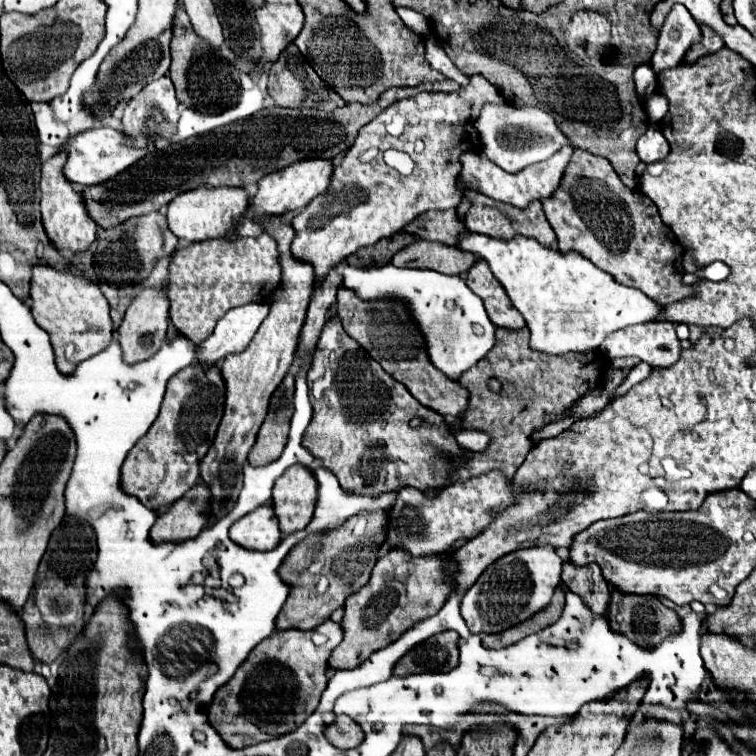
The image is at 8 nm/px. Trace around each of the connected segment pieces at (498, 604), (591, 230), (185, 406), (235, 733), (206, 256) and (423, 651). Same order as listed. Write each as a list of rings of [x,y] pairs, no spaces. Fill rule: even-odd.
[[[554,547],[518,549],[494,561],[462,599],[462,617],[474,633],[500,633],[544,609],[560,585],[562,559]]]
[[[574,149],[562,183],[550,199],[542,199],[544,213],[556,233],[560,251],[578,251],[622,285],[644,291],[660,305],[670,305],[692,293],[682,283],[682,247],[666,227],[654,203],[640,191],[632,191],[616,175],[612,163],[584,149]]]
[[[192,363],[186,371],[174,375],[166,387],[158,419],[130,449],[122,465],[122,489],[138,497],[146,507],[164,511],[194,487],[200,479],[200,461],[208,453],[222,419],[224,399],[226,383],[222,383],[222,373],[216,365],[204,371],[202,363]]]
[[[326,619],[322,625],[310,631],[290,629],[290,631],[276,631],[270,637],[266,637],[262,643],[258,643],[258,647],[250,651],[246,661],[232,675],[232,679],[216,691],[214,701],[210,703],[208,709],[208,719],[212,727],[234,749],[242,749],[246,745],[268,741],[280,737],[282,733],[294,731],[308,715],[316,711],[320,695],[328,685],[328,669],[330,669],[328,657],[332,649],[342,641],[342,635],[344,635],[342,623]]]
[[[250,219],[240,224],[236,232],[234,239],[190,243],[186,249],[178,249],[172,255],[166,287],[170,297],[170,319],[174,327],[196,345],[210,337],[218,319],[228,309],[270,301],[274,285],[280,281],[276,241]]]
[[[442,631],[430,637],[426,643],[410,649],[394,667],[394,677],[406,677],[412,673],[450,671],[458,665],[458,633]]]

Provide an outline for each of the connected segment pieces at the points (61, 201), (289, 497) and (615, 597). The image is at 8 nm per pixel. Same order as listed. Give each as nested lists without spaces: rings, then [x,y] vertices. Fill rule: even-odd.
[[[60,149],[54,157],[50,157],[44,165],[42,165],[42,181],[40,181],[40,189],[42,189],[42,221],[44,221],[44,229],[50,237],[50,241],[58,247],[58,249],[68,249],[68,251],[84,251],[88,249],[94,241],[96,241],[96,223],[90,219],[88,211],[86,211],[86,201],[82,199],[82,191],[74,187],[74,183],[70,183],[64,175],[62,175],[62,167],[66,165],[68,153],[64,149]]]
[[[306,465],[288,467],[272,489],[274,513],[284,535],[304,529],[314,517],[318,481]]]
[[[616,589],[610,595],[608,621],[614,631],[624,633],[628,639],[632,639],[642,647],[654,647],[670,633],[680,631],[680,617],[676,615],[676,611],[662,605],[662,601],[656,595],[624,595],[624,593],[618,593]]]

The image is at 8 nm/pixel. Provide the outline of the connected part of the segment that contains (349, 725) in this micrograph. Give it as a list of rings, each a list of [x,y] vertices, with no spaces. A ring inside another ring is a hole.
[[[338,715],[336,721],[324,729],[324,735],[334,747],[340,747],[340,749],[352,749],[364,739],[364,733],[358,727],[358,723],[354,723],[346,715]]]

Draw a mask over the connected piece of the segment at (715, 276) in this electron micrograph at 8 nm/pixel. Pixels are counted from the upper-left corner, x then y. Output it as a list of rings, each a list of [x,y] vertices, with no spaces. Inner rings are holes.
[[[714,261],[701,270],[701,277],[718,282],[726,279],[730,275],[730,272],[730,268],[725,263],[721,261]]]

